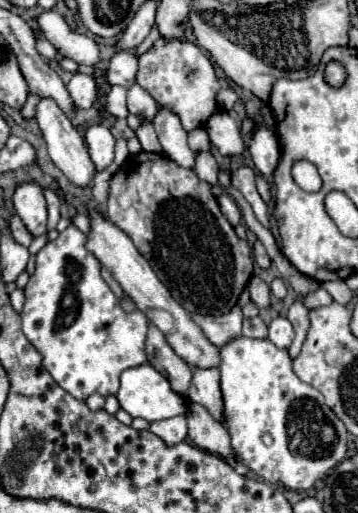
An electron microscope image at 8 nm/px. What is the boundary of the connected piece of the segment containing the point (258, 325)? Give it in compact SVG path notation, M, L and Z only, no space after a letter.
M259 316L245 320L245 322L243 322L243 336L247 336L247 338L257 338L257 340L267 338L267 326L265 326L265 322L263 322Z

